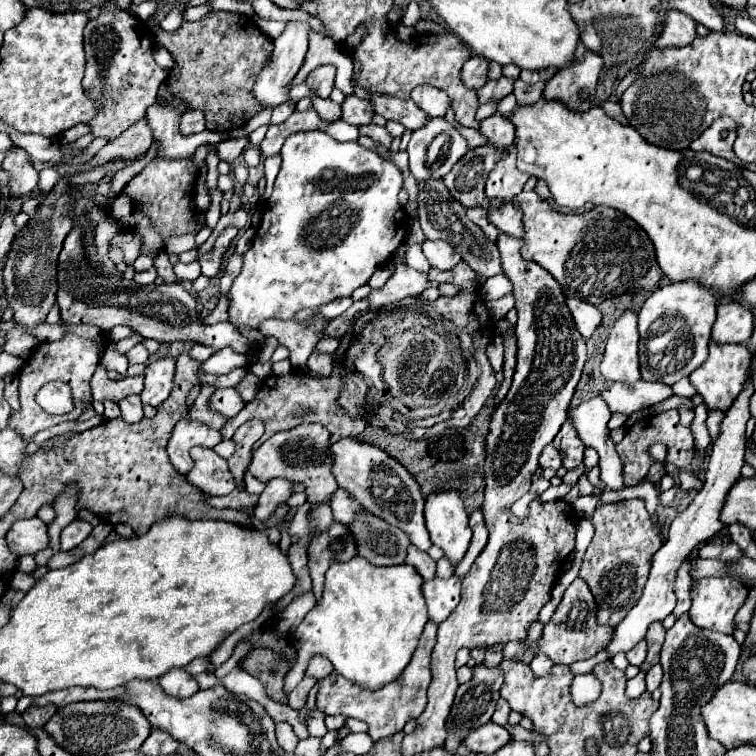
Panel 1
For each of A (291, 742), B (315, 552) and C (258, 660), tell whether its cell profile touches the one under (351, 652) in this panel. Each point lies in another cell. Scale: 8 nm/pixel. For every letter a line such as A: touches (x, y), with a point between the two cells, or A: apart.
A: apart
B: touches (325, 574)
C: touches (283, 683)

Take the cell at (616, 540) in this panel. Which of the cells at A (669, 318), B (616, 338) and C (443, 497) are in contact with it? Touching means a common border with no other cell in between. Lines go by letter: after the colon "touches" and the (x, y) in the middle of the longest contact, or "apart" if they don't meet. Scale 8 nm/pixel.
A: apart
B: apart
C: apart

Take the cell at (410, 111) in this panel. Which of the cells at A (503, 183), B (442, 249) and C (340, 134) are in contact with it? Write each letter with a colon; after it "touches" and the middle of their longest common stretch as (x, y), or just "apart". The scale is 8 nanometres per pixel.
A: apart
B: apart
C: apart

